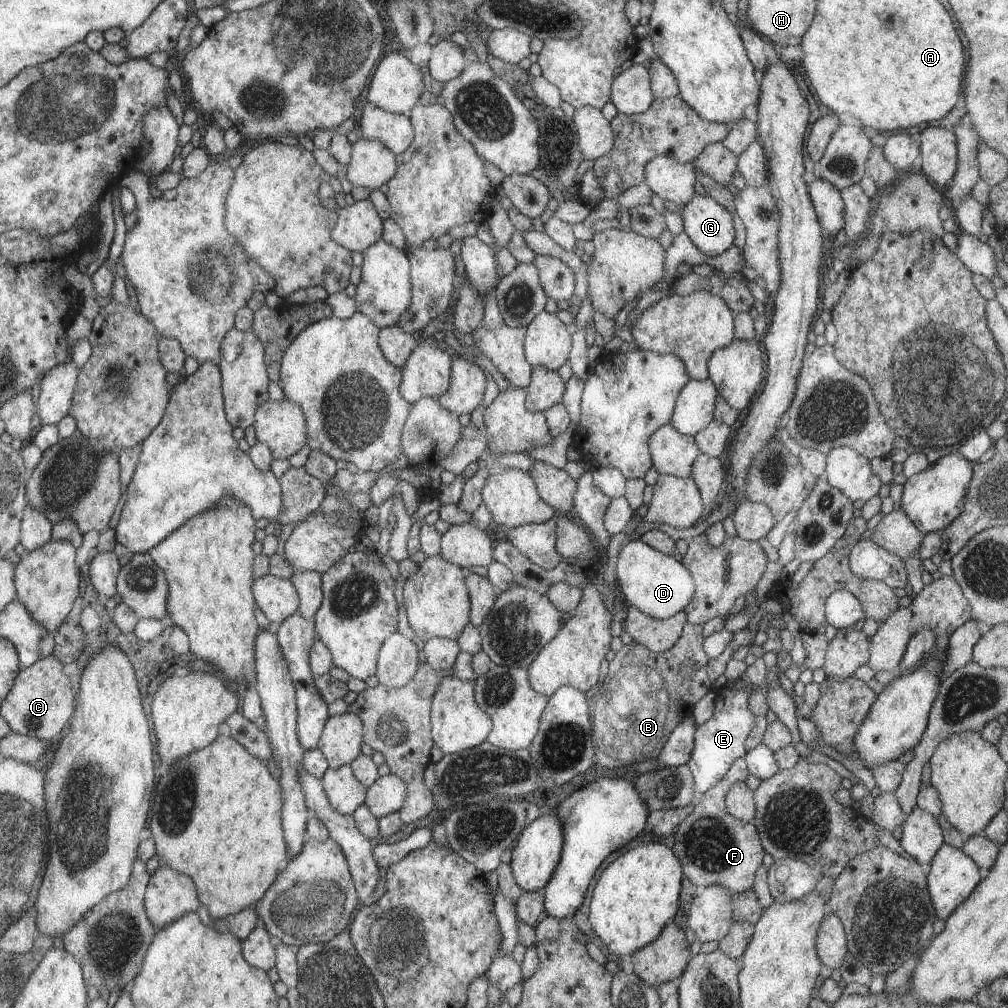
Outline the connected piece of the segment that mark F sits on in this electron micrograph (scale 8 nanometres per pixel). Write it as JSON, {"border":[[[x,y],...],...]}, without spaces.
{"border":[[[744,757],[735,760],[724,778],[700,796],[700,802],[676,828],[674,852],[682,861],[686,878],[699,889],[722,884],[731,893],[741,893],[753,888],[756,871],[764,858],[761,835],[753,822],[738,820],[725,804],[733,784],[748,777],[748,768]]]}

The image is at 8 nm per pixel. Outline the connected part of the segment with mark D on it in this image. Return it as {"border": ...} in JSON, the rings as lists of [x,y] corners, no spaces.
{"border":[[[640,539],[626,543],[619,552],[616,580],[622,604],[639,608],[657,619],[667,619],[684,610],[697,590],[696,579],[687,566],[682,566],[675,557],[652,548]]]}

